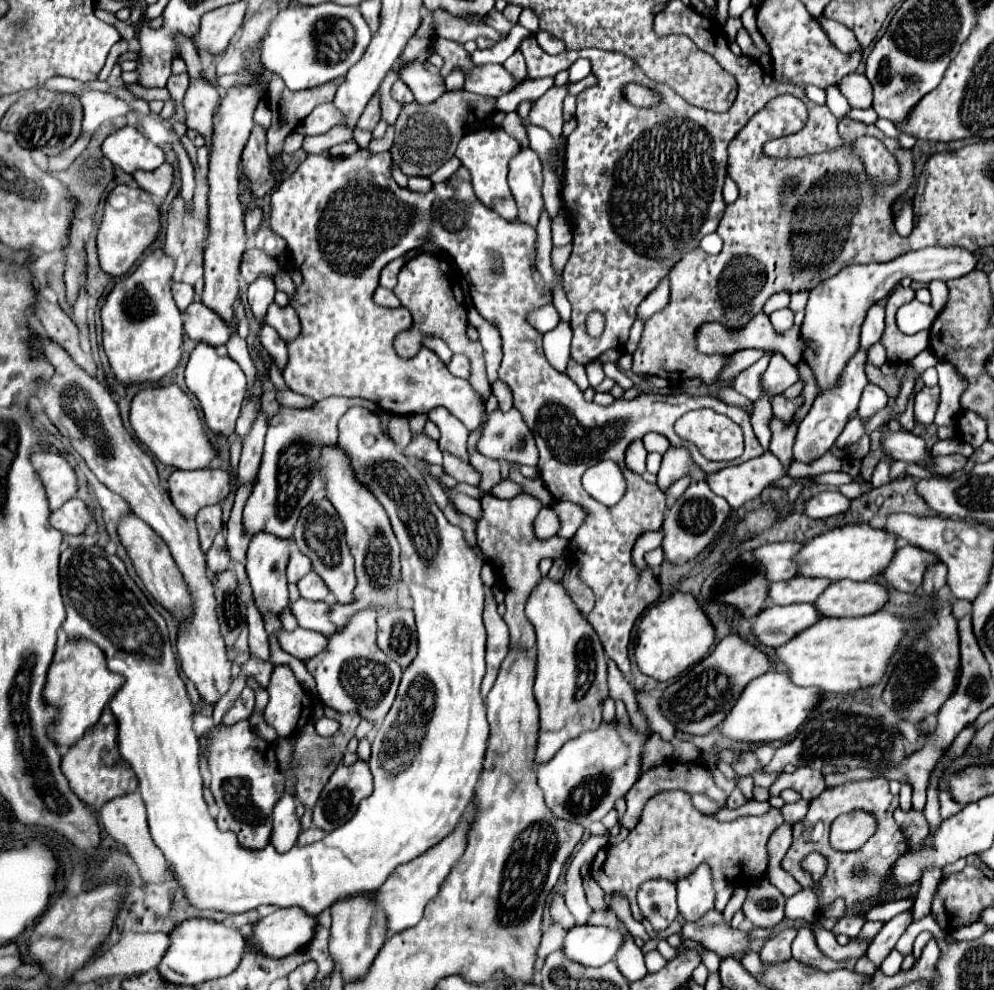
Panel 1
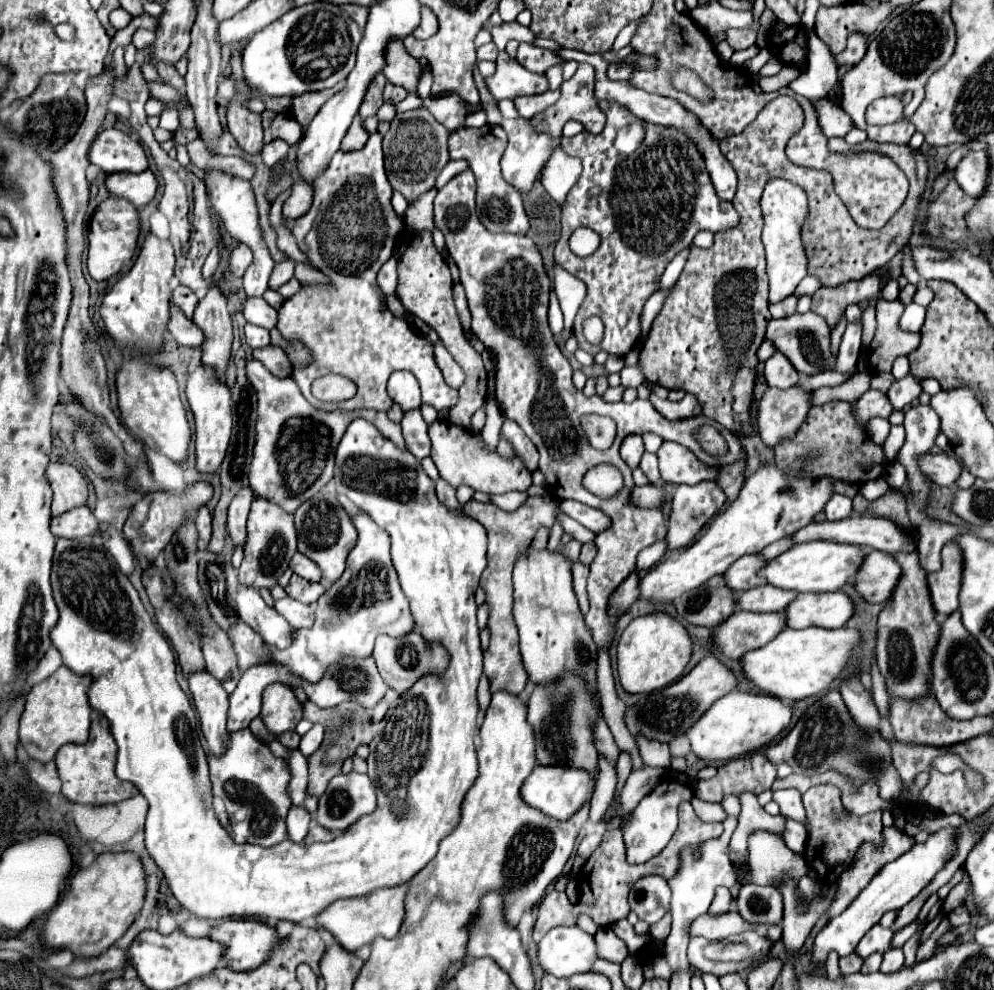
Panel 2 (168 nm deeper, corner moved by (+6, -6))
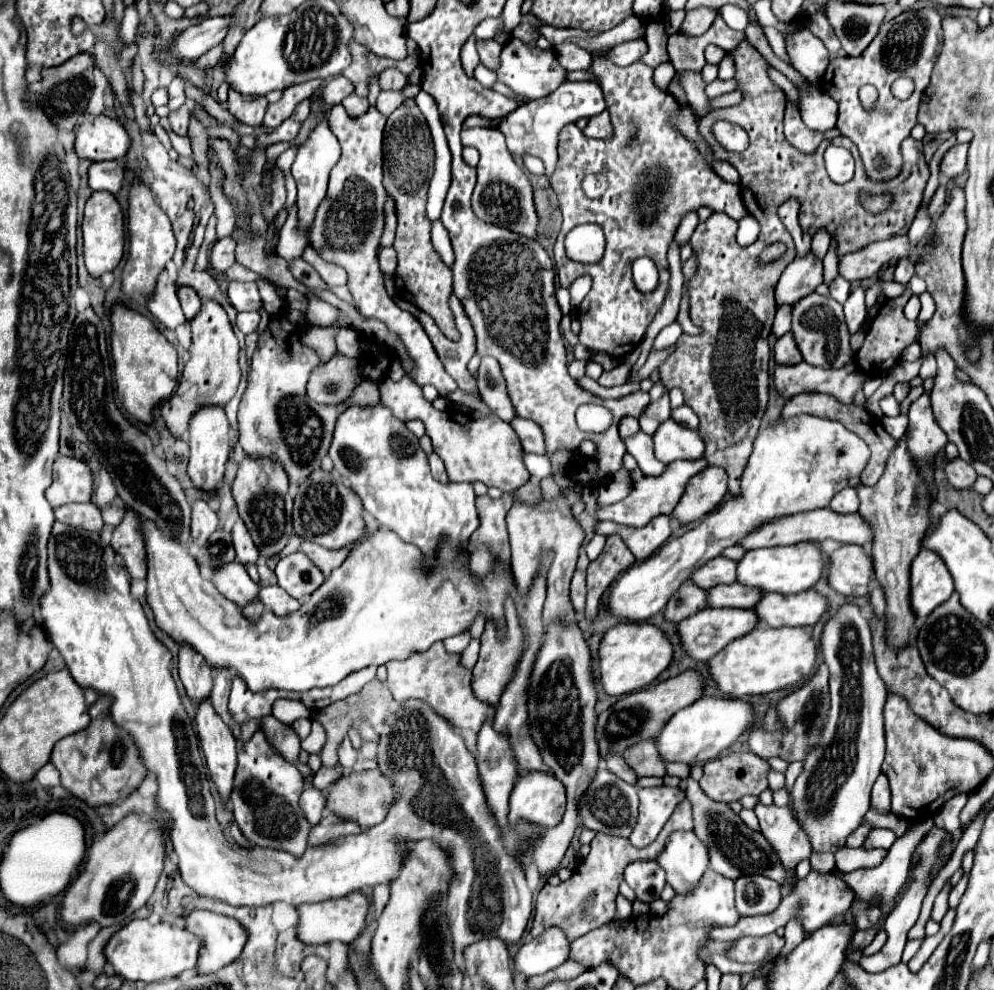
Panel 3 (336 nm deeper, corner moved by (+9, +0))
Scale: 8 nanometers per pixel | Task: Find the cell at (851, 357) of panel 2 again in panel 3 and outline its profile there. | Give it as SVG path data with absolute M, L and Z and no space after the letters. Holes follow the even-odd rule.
M863 286L853 288L843 306L845 306L845 320L847 320L847 326L849 326L849 332L857 332L861 328L861 324L867 320Z

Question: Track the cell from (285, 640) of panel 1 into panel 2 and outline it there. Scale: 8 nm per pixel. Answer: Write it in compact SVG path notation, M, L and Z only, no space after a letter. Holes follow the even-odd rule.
M240 586L236 608L240 620L256 630L268 646L290 646L290 634L294 634L294 628L290 628L290 624L274 608L266 606L256 588Z

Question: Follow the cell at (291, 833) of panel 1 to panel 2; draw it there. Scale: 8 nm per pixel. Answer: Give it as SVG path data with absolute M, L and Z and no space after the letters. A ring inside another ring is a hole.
M292 806L286 818L286 830L288 830L288 840L292 842L302 842L308 834L308 824L312 816L302 808L302 806Z

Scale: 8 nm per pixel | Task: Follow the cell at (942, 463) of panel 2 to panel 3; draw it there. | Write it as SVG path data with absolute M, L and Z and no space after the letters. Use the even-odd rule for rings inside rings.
M955 458L951 460L947 466L945 466L945 472L947 472L947 478L949 482L955 486L955 488L971 488L977 480L977 472L967 464L963 462L961 458Z

